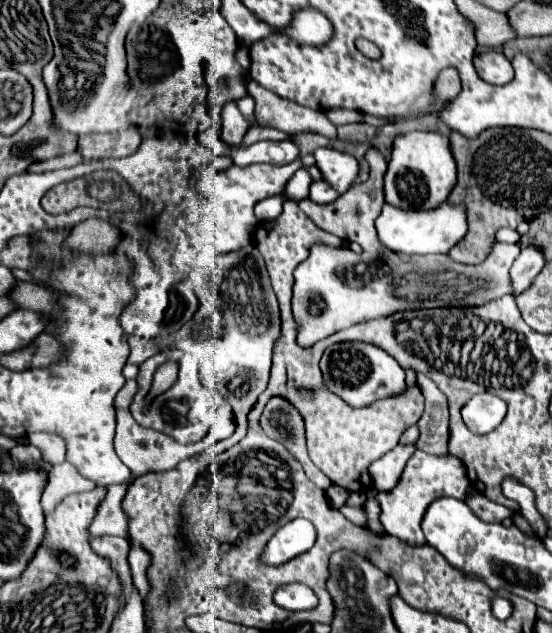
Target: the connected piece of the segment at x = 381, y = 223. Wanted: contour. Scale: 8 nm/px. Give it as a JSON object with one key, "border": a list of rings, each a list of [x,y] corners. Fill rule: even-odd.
{"border":[[[389,204],[383,206],[381,216],[375,220],[379,242],[391,252],[403,254],[447,254],[467,232],[465,208],[441,204],[441,208],[429,212],[405,212]],[[425,238],[425,242],[423,242]]]}

